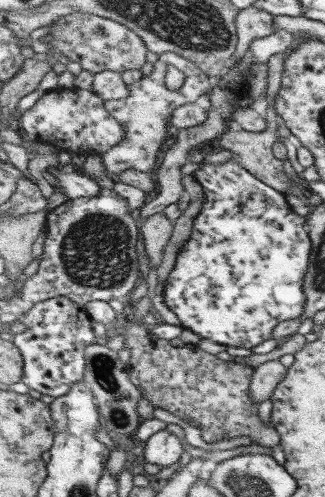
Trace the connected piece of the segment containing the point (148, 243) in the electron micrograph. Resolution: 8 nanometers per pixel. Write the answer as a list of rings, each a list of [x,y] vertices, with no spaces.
[[[162,212],[154,213],[143,223],[143,241],[145,256],[147,257],[147,268],[155,268],[162,258],[162,249],[168,239],[173,235],[173,222],[165,218]]]

